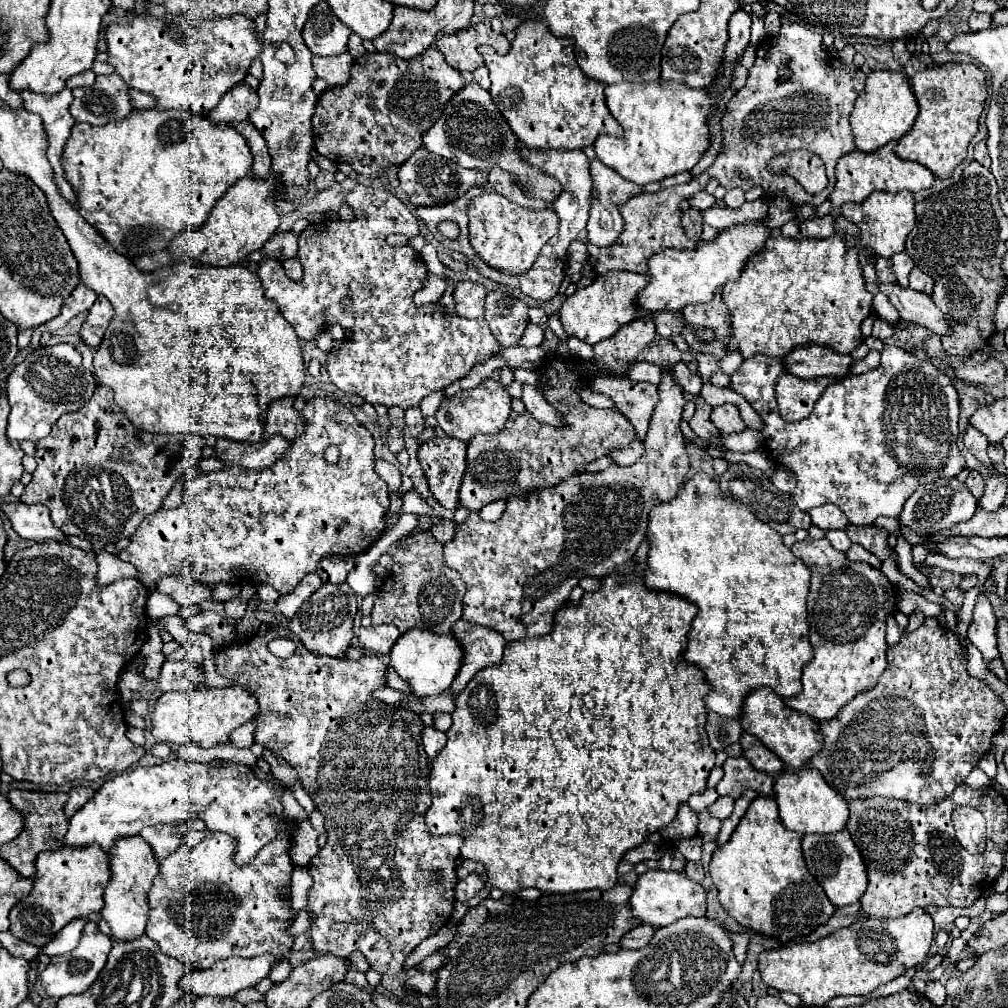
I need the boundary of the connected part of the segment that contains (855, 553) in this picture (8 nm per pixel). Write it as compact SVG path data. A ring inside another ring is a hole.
M852 545L846 551L846 557L850 561L870 561L870 565L874 565L874 567L880 567L882 565L882 561L878 561L878 557L874 557L868 549L862 549L862 545Z

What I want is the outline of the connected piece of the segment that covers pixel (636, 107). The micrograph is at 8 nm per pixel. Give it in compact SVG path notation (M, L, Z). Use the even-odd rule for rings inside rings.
M676 81L654 83L612 83L606 87L606 105L622 125L622 137L600 135L594 143L596 157L626 181L646 185L664 177L690 171L708 149L706 119L710 95L706 89L692 89Z

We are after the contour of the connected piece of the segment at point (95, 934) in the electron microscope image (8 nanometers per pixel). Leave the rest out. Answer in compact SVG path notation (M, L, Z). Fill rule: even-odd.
M88 921L86 927L84 927L84 931L82 931L78 947L72 949L70 953L50 957L50 963L40 973L40 983L42 983L42 989L44 989L46 997L52 999L52 1001L58 1001L58 999L62 999L66 995L78 995L78 993L86 991L98 979L100 971L104 969L106 957L108 957L110 949L112 949L112 939L108 935L104 935L96 927L96 923Z

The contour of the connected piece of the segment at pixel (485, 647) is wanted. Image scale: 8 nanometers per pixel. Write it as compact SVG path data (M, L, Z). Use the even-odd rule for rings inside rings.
M462 619L452 625L452 635L456 637L464 653L458 677L450 685L456 697L466 687L466 683L474 677L476 671L502 661L502 651L504 651L506 641L496 631L476 625L476 623L462 621Z

